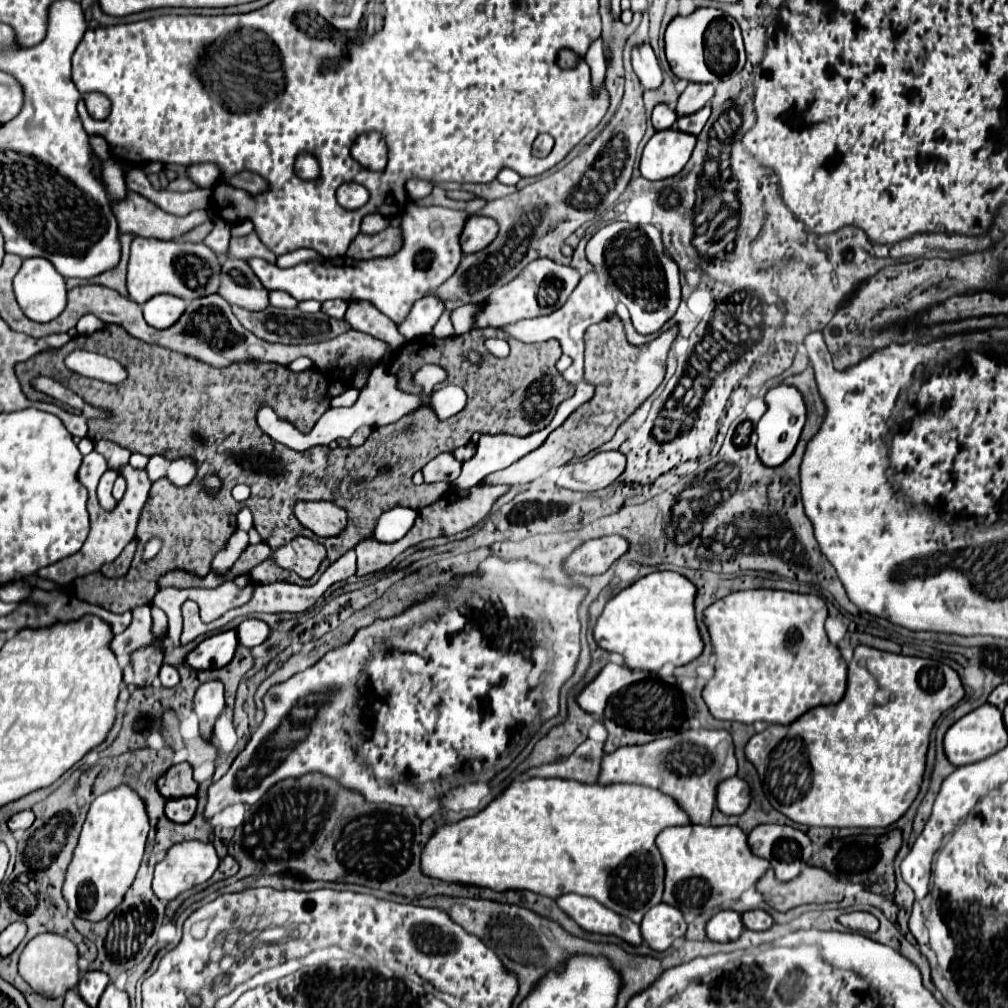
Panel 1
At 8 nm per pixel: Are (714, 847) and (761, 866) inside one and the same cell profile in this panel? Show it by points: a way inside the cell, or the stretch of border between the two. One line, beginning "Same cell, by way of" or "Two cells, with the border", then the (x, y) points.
Same cell, by way of (738, 861)

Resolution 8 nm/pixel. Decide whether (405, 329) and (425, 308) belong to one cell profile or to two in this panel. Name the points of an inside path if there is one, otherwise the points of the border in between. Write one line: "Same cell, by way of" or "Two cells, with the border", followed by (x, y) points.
Same cell, by way of (420, 323)

